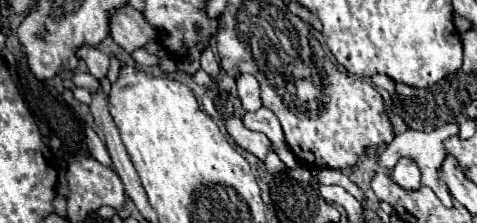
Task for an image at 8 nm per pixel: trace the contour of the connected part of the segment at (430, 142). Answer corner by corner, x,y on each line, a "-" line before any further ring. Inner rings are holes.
444,125
444,127
440,127
440,129
434,129
432,133
408,129
406,133
394,137
392,143
386,145
386,149
382,149
382,151
376,155
376,161
378,161
380,167
392,169
400,157
412,157
412,159
418,163
420,171
422,171
422,183
428,185
428,187
436,193
436,197
442,201
444,207
452,207
452,195
450,195
450,191
446,191
446,189
440,185
440,179
438,179
438,167
442,165
442,161
444,161
444,157
446,157
444,141
446,141
448,137
456,135
456,133
458,133
458,125

